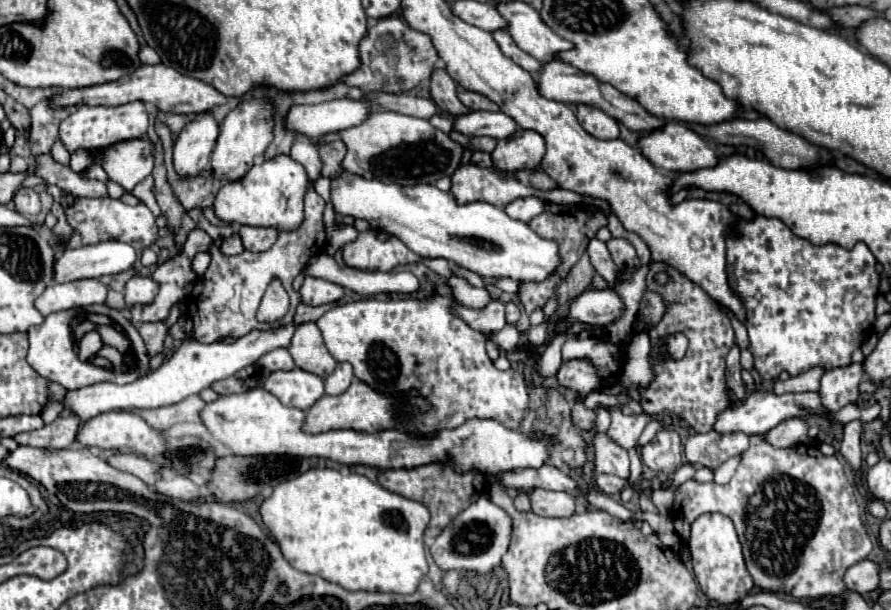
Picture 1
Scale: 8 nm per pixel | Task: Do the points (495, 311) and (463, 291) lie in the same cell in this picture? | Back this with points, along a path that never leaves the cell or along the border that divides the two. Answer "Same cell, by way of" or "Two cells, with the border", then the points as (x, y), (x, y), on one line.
Two cells, with the border (455, 302), (459, 303), (460, 306), (468, 307), (470, 310), (483, 310), (487, 305), (489, 305), (489, 303), (491, 303), (491, 301), (494, 298)

